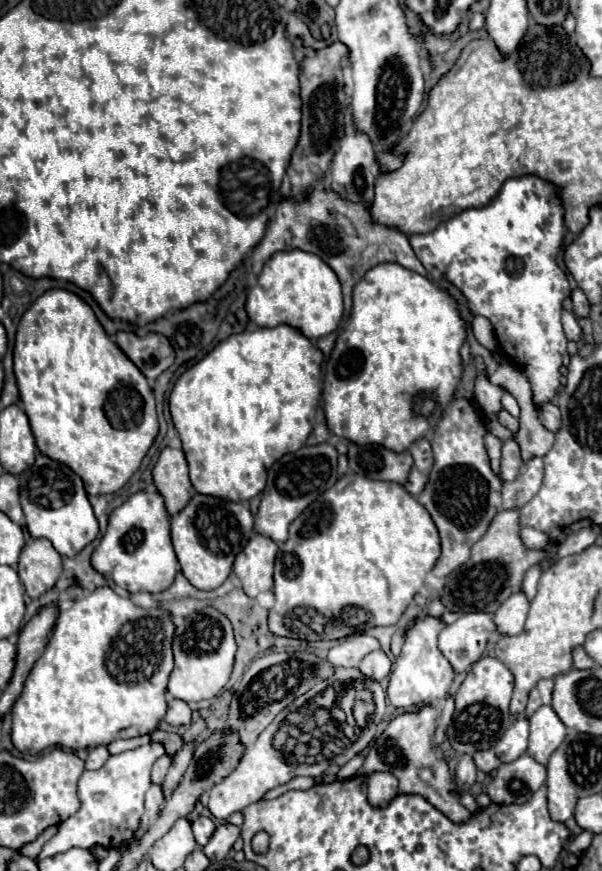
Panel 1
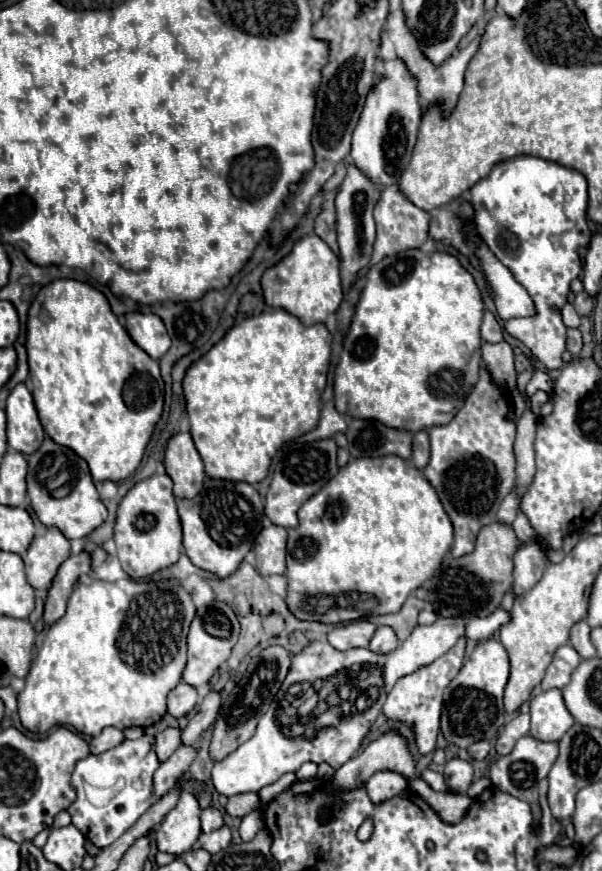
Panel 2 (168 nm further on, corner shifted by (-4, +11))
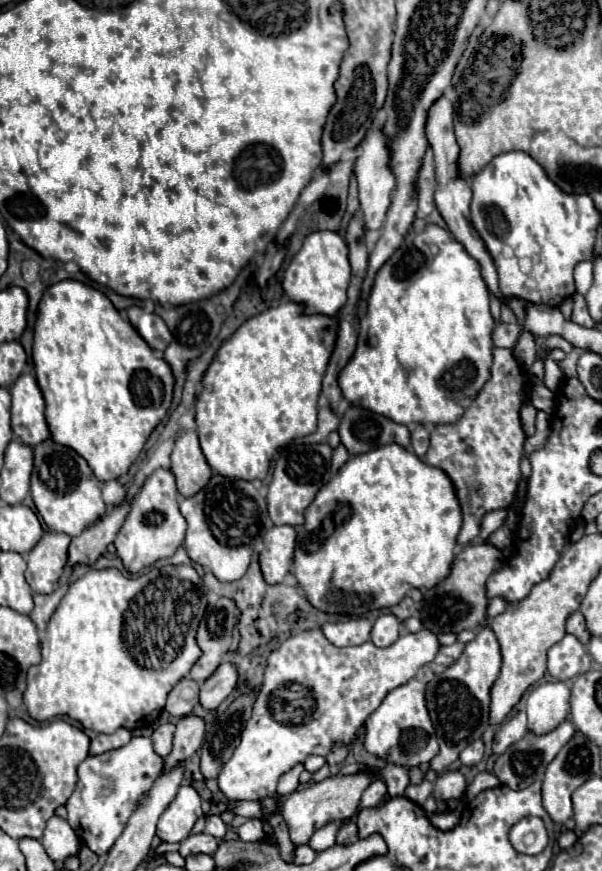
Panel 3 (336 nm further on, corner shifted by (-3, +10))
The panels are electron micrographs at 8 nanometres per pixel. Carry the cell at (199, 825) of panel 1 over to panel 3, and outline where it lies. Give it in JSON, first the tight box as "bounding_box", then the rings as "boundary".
{"bounding_box":[204,816,226,840],"boundary":[[[206,816],[206,828],[204,828],[204,834],[210,834],[214,836],[216,840],[222,840],[224,834],[226,834],[226,824],[222,822],[220,816]]]}

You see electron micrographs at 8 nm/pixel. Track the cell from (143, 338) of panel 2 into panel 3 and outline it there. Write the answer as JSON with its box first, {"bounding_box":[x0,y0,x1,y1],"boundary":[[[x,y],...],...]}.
{"bounding_box":[128,306,172,352],"boundary":[[[132,306],[128,308],[128,320],[154,350],[158,352],[166,350],[166,346],[172,340],[172,334],[158,314],[148,314],[142,308]]]}

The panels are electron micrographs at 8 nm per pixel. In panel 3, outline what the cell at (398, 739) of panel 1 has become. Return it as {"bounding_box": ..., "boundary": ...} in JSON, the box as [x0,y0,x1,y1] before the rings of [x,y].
{"bounding_box":[282,772,370,846],"boundary":[[[360,772],[360,774],[352,774],[352,776],[330,776],[330,778],[316,782],[300,792],[290,794],[282,806],[282,816],[284,816],[288,830],[290,830],[290,840],[296,846],[308,844],[310,836],[316,830],[320,830],[322,826],[326,826],[328,822],[352,818],[354,810],[358,808],[362,790],[366,790],[368,784],[370,784],[370,774]]]}

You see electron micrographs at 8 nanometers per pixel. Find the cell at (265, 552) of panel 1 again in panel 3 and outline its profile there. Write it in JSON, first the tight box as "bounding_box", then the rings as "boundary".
{"bounding_box":[260,526,296,584],"boundary":[[[274,526],[264,536],[264,550],[260,552],[260,568],[268,584],[280,584],[292,570],[296,532],[292,526]]]}

